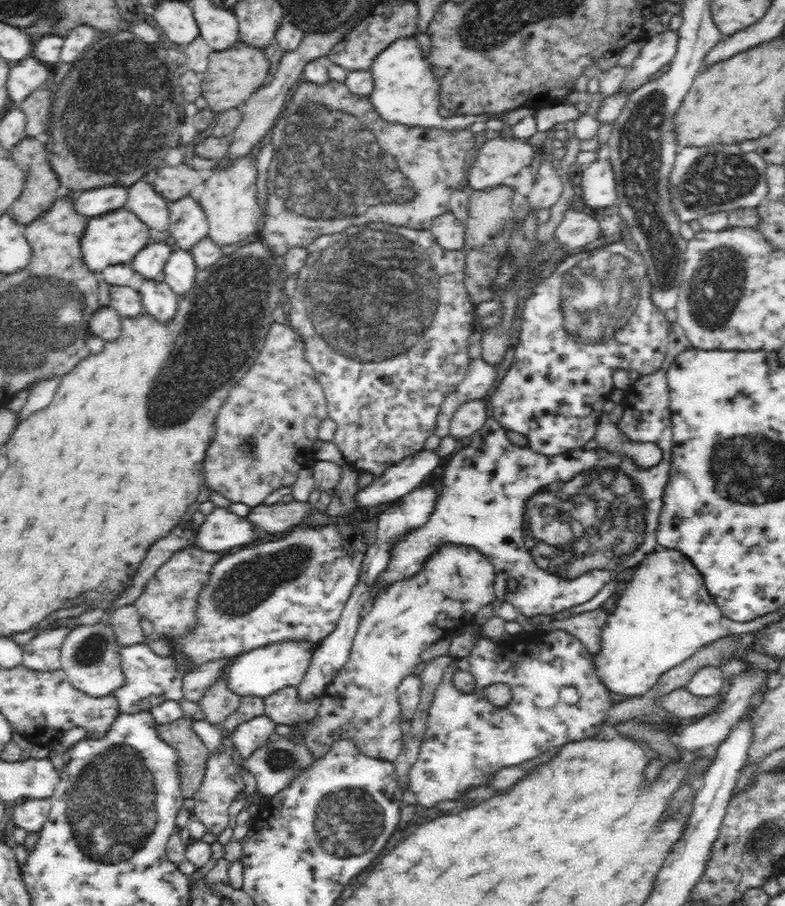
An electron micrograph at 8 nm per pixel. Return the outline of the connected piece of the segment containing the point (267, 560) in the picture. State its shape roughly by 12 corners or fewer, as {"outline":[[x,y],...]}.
{"outline":[[365,523],[223,557],[190,662],[320,644],[359,582]]}

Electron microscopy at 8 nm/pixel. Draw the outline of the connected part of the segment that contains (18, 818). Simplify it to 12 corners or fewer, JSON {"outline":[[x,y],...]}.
{"outline":[[25,799],[10,806],[12,822],[39,832],[47,821],[49,799]]}

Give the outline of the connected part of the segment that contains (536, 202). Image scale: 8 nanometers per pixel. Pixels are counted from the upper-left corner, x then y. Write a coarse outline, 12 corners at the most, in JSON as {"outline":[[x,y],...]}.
{"outline":[[542,162],[526,193],[532,210],[550,209],[562,196],[564,176]]}

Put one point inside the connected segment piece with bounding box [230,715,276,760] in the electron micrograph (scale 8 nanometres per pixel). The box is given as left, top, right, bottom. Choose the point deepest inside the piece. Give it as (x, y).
(252, 735)

